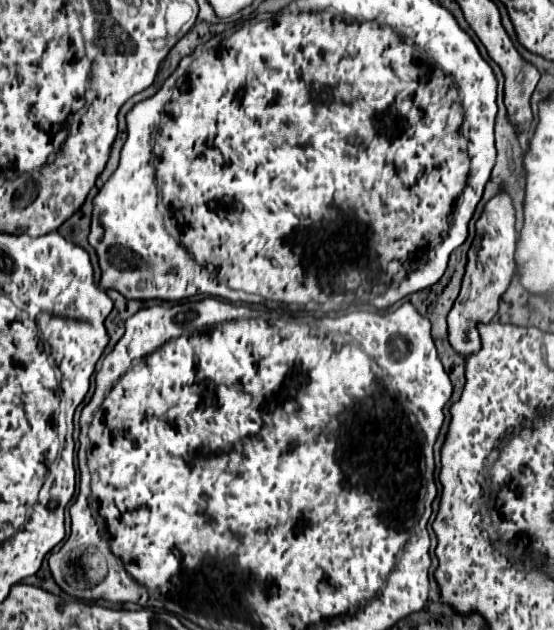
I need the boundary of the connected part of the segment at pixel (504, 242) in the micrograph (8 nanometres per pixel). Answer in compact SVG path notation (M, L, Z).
M498 191L484 207L478 223L476 223L476 237L472 241L472 247L468 251L468 265L462 281L462 291L448 313L448 337L450 345L454 347L456 353L462 357L474 355L482 349L478 325L480 323L490 323L494 315L498 313L498 301L500 295L506 291L514 271L516 271L516 241L518 241L518 231L516 231L516 211L512 205L512 197L506 191Z

